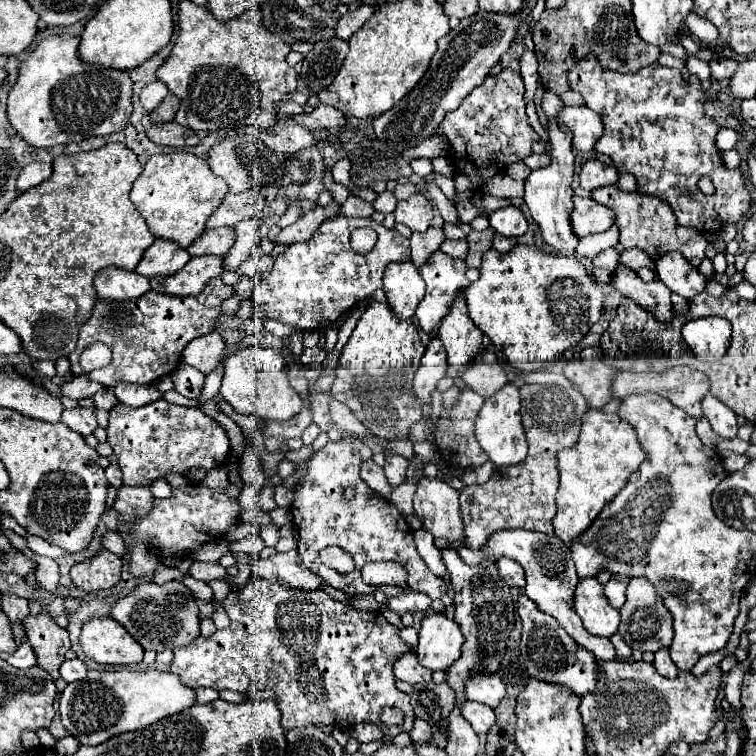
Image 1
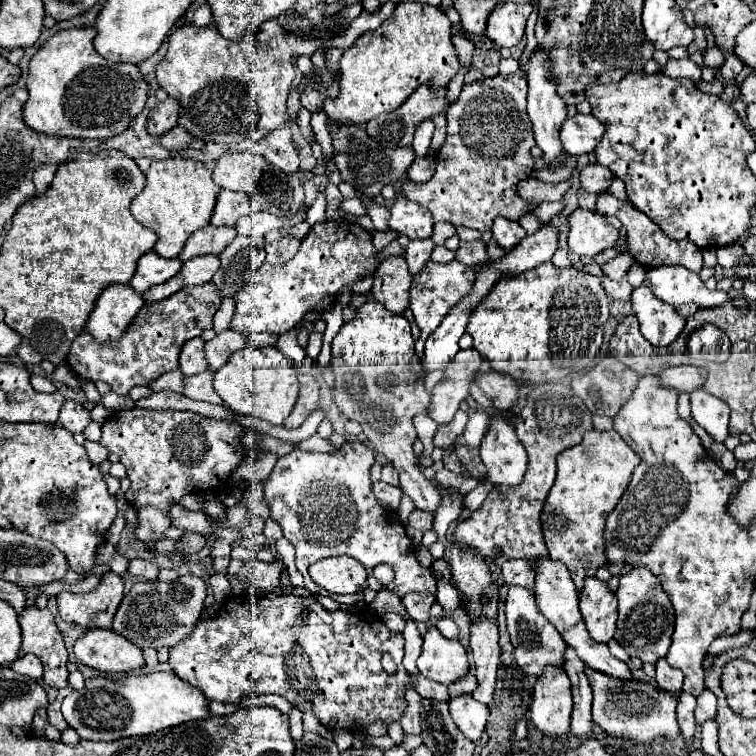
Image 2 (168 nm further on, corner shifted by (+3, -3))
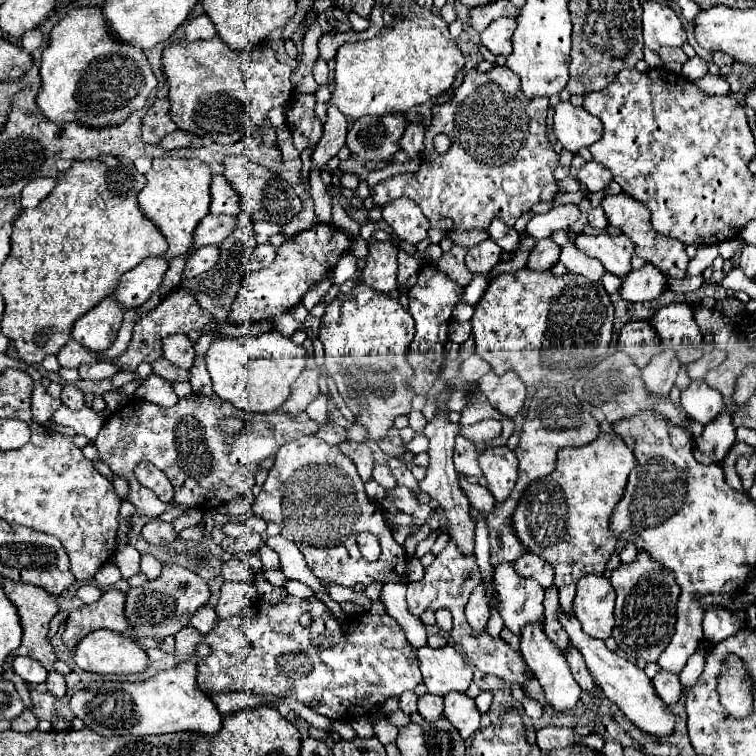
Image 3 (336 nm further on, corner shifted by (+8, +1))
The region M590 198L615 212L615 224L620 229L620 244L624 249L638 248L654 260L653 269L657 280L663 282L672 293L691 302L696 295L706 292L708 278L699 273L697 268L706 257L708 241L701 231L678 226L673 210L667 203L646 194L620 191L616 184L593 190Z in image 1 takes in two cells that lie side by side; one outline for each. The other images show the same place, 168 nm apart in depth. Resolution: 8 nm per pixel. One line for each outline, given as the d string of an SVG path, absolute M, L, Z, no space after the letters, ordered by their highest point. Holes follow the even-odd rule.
M616 184L593 190L590 192L590 198L615 212L615 224L620 229L620 244L624 249L638 248L654 261L666 253L679 252L696 268L706 257L708 241L704 233L690 227L678 226L673 210L661 199L638 192L620 191Z
M669 252L654 262L657 280L666 285L672 293L681 295L688 302L696 295L704 294L708 278L704 277L679 252Z

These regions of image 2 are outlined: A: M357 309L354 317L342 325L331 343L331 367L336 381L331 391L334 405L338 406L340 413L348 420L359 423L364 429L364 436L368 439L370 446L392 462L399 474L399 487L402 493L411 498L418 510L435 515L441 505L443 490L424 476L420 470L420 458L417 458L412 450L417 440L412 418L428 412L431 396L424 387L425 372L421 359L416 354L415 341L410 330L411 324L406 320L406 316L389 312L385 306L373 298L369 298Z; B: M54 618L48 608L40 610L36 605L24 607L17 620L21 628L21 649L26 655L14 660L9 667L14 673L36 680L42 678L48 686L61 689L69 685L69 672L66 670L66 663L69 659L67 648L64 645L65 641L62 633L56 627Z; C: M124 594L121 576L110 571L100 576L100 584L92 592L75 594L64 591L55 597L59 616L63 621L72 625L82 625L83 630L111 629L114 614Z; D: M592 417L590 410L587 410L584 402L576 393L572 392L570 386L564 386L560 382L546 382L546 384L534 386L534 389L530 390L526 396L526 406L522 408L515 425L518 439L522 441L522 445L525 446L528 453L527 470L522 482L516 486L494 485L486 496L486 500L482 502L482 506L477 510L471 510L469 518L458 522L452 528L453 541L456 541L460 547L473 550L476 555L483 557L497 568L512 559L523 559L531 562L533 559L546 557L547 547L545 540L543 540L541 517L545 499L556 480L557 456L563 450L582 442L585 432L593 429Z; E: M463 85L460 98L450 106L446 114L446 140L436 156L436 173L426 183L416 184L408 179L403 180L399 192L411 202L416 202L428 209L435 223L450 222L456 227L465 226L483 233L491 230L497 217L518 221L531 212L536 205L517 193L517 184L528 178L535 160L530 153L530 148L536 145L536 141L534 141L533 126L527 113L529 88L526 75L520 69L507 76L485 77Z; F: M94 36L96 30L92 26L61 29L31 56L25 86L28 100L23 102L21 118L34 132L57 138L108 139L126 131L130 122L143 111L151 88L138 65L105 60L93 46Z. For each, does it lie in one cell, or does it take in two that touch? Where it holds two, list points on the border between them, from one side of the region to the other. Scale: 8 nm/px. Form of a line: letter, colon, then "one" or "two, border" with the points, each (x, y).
A: one
B: two, border (26, 653), (33, 653), (41, 661), (42, 677)
C: one
D: one
E: one
F: one

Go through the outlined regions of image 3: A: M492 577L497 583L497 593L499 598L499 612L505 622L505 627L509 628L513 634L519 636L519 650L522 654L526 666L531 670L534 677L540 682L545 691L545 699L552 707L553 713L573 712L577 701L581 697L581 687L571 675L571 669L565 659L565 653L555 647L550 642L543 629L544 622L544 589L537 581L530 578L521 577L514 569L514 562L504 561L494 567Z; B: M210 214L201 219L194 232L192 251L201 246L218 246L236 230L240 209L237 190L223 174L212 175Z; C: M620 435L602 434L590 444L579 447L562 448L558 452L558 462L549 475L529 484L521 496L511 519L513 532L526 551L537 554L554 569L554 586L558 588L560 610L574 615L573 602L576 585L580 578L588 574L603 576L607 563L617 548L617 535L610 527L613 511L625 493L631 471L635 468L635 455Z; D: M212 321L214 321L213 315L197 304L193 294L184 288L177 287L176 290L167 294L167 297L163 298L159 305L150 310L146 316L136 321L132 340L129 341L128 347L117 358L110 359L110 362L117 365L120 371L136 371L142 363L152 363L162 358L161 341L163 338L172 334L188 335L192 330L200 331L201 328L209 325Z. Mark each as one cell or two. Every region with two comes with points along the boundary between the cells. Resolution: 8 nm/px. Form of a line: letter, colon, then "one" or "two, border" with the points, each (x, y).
A: two, border (541, 625), (527, 624), (519, 632), (519, 636)
B: two, border (210, 214), (228, 214), (237, 217)
C: one
D: one

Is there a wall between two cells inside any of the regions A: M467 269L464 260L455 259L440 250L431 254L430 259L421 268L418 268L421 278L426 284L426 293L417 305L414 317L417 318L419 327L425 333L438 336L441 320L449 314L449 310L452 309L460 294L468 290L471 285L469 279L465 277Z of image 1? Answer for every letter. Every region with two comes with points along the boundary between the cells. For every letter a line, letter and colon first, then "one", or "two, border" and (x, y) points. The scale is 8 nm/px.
A: one

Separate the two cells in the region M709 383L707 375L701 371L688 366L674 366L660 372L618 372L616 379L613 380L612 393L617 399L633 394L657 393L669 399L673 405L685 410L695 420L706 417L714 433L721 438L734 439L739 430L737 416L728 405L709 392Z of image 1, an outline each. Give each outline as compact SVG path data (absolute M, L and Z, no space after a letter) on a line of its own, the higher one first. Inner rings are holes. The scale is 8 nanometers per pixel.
M688 366L669 367L666 371L654 372L618 372L616 379L613 380L612 393L617 399L623 399L633 394L657 393L666 397L687 414L692 415L695 420L704 417L702 415L701 401L702 396L709 392L709 379L705 373L692 369Z
M706 392L701 401L702 415L706 417L716 435L721 438L734 439L738 435L737 416L721 399Z

